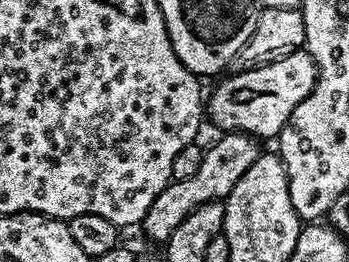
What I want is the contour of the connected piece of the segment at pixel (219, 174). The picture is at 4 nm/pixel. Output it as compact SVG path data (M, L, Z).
M225 132L220 137L211 148L205 150L202 164L195 175L190 179L169 182L146 211L140 229L148 238L158 242L158 245L168 241L175 228L182 223L190 211L208 201L225 200L242 175L257 161L260 147L257 147L259 144L254 137L249 134L230 132Z

